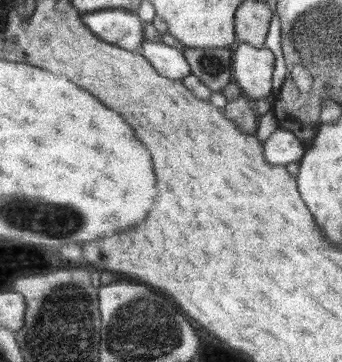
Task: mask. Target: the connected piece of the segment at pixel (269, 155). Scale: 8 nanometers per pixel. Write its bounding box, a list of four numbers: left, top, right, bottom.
[263,128,304,165]

